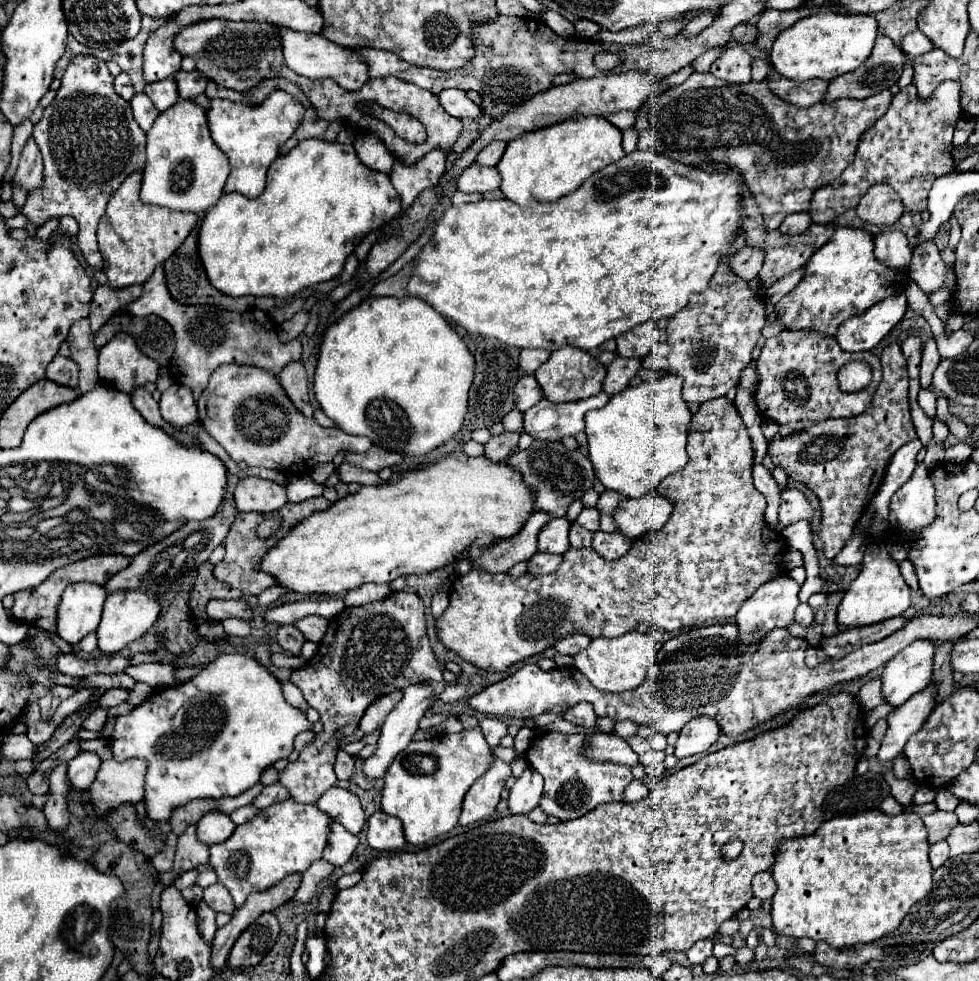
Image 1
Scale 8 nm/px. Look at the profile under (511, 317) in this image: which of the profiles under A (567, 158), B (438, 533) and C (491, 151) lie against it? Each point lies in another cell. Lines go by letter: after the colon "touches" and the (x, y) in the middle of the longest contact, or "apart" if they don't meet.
A: touches (568, 192)
B: apart
C: apart

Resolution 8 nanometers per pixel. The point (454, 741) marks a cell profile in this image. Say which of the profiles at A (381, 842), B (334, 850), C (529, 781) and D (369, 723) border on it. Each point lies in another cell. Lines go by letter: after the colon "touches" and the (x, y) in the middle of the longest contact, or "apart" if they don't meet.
A: touches (399, 820)
B: apart
C: apart
D: apart

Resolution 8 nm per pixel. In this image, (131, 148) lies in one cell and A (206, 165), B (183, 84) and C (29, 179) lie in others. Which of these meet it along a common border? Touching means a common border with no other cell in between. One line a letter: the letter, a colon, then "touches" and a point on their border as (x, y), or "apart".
A: touches (144, 151)
B: apart
C: touches (42, 164)

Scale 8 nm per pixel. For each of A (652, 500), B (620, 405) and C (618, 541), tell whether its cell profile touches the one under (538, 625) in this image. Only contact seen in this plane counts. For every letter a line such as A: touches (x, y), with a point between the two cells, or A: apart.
A: touches (665, 521)
B: touches (686, 455)
C: touches (614, 558)

